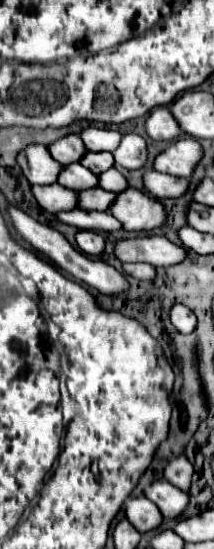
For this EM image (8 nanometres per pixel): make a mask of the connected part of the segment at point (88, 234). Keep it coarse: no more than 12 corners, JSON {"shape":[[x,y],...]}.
{"shape":[[77,231],[75,241],[83,253],[99,255],[105,239],[95,231]]}

